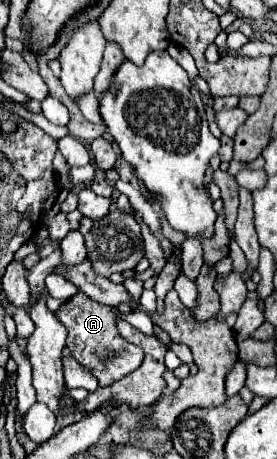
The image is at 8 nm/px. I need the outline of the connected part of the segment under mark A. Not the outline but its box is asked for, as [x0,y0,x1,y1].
[55,291,145,387]

